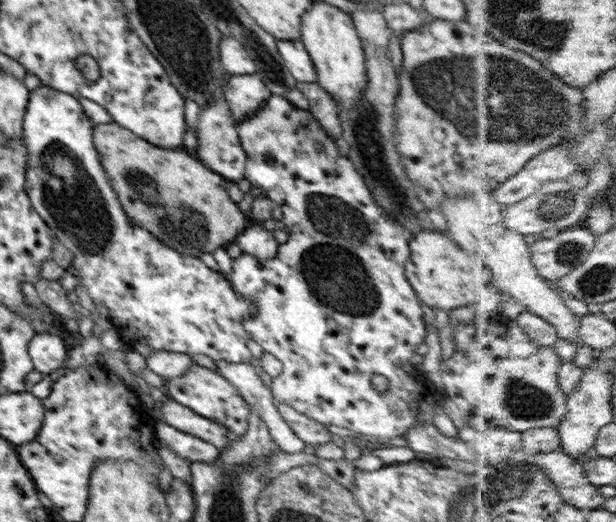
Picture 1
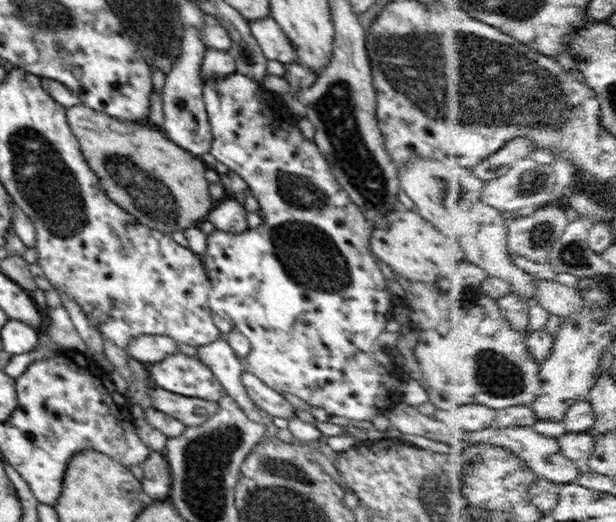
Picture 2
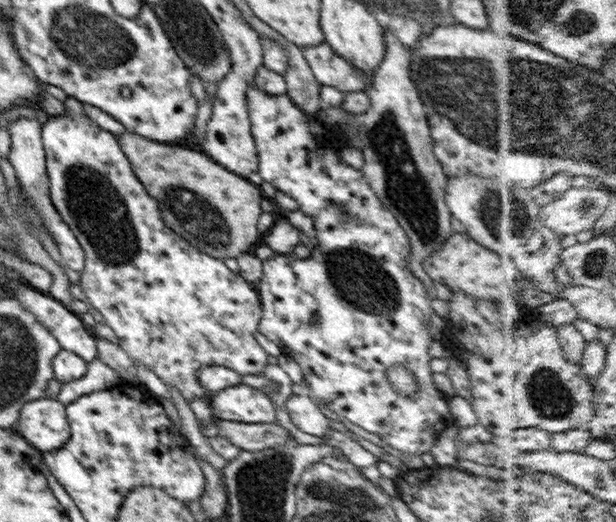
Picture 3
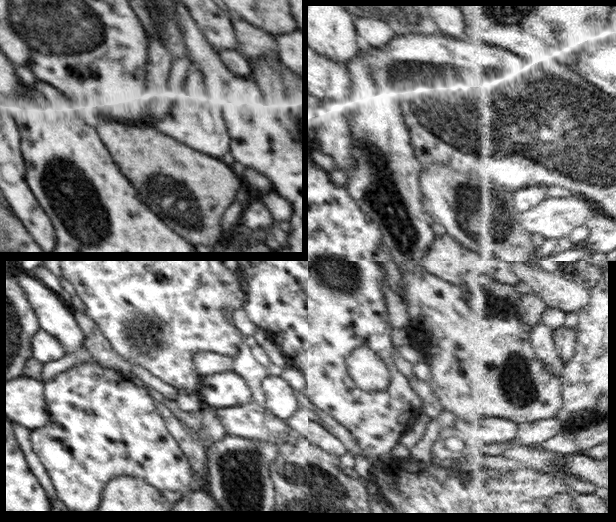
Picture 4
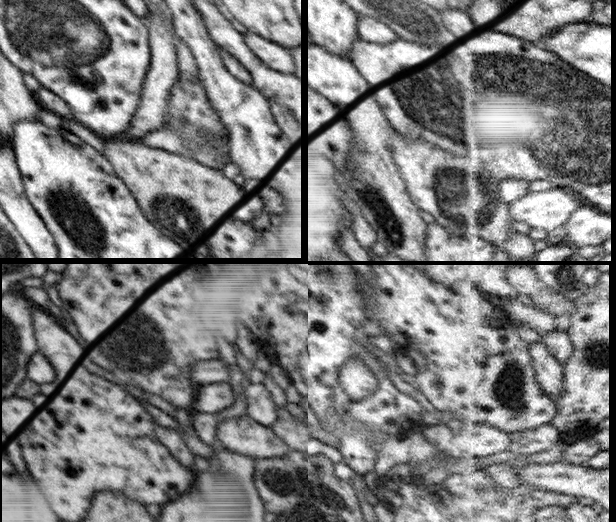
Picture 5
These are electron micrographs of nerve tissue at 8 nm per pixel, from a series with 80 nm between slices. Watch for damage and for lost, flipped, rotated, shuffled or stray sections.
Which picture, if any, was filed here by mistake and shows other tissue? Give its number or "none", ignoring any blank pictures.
none

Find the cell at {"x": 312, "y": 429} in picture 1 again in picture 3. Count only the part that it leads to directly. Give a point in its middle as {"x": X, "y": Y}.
{"x": 304, "y": 414}

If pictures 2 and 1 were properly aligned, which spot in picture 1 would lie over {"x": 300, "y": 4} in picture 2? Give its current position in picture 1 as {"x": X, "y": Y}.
{"x": 330, "y": 26}

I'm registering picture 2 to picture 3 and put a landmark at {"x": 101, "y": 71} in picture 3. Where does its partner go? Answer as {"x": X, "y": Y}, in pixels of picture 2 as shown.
{"x": 50, "y": 43}

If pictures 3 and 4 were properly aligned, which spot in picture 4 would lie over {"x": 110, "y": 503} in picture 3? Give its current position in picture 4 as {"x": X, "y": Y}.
{"x": 90, "y": 483}

